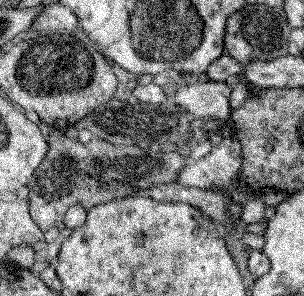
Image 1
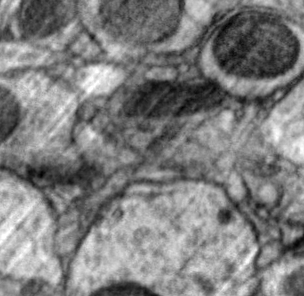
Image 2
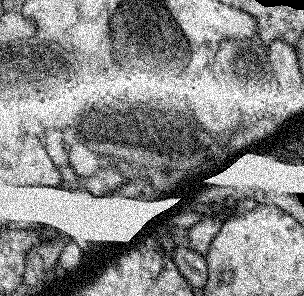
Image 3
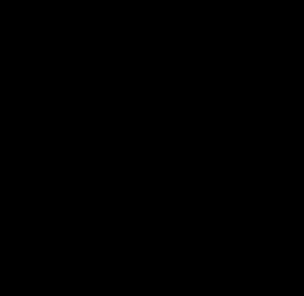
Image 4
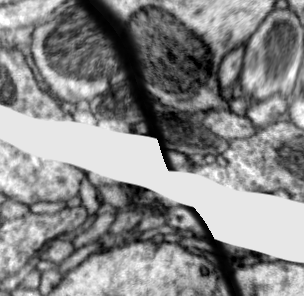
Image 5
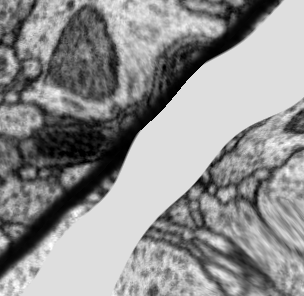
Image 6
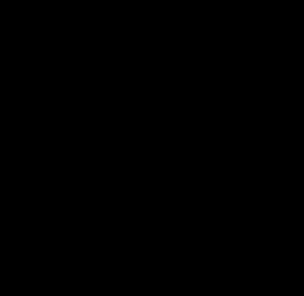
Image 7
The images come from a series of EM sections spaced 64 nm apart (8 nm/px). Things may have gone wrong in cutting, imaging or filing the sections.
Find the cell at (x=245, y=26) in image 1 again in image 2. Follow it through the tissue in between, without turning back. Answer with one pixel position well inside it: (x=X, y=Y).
(x=50, y=19)

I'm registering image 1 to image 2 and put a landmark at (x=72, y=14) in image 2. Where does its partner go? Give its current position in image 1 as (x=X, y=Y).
(x=238, y=33)

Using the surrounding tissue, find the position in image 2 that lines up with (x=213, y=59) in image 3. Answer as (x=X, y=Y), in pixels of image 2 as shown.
(x=74, y=17)

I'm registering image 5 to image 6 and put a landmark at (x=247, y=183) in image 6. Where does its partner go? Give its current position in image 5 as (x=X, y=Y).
(x=21, y=202)

